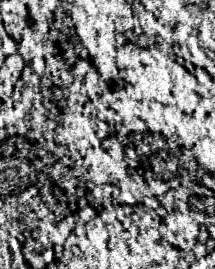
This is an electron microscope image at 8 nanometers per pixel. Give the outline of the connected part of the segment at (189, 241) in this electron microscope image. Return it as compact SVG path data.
M181 212L167 214L163 218L161 232L163 232L163 238L171 246L181 248L181 250L191 250L199 240L199 224L195 224L191 216L181 214Z

